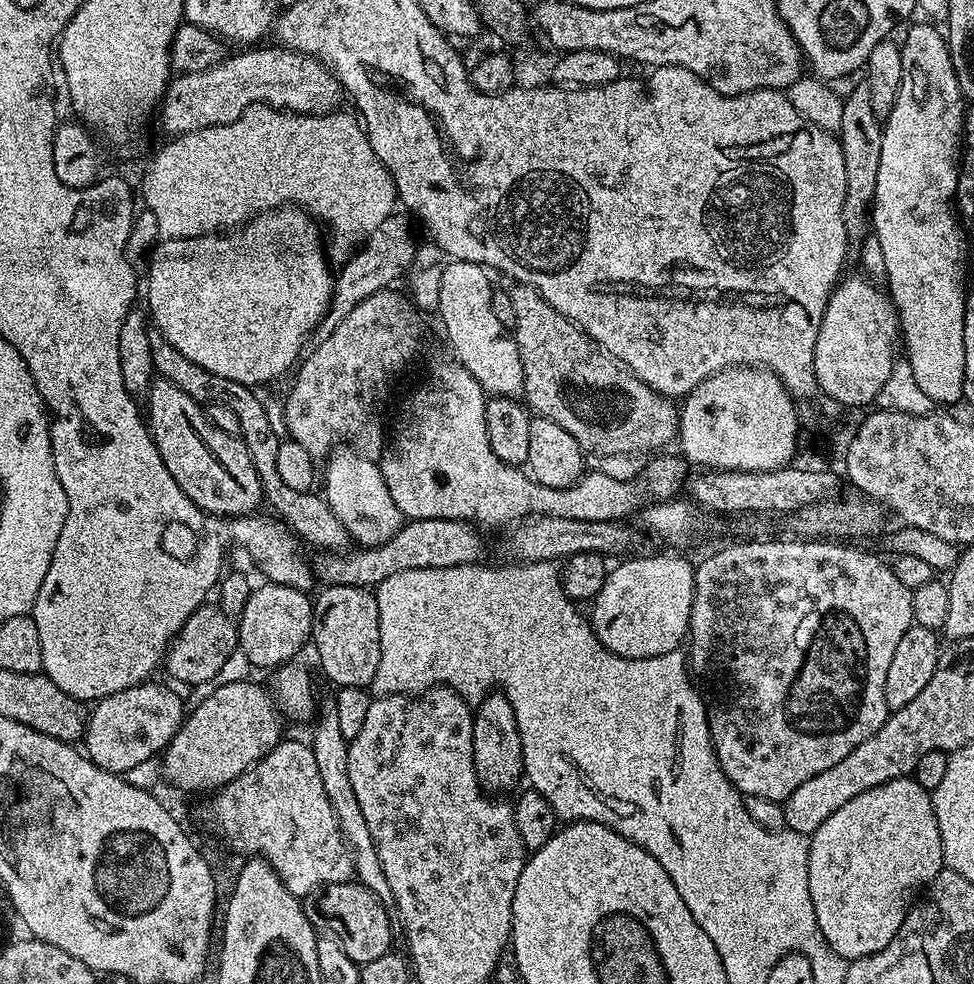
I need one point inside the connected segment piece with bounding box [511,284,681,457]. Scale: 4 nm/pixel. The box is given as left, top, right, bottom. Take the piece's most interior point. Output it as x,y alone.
568,378

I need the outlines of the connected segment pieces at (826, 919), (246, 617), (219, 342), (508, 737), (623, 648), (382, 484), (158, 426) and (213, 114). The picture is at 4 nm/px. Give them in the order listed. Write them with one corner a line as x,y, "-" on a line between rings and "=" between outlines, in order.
907,776
874,786
874,790
858,794
858,798
850,798
846,806
834,810
834,814
818,826
808,845
810,898
814,902
816,931
822,933
825,945
844,962
869,956
890,946
890,938
898,934
914,897
927,889
944,867
942,838
930,792
923,789
915,778
=
269,582
259,588
253,587
246,602
245,609
238,617
240,633
239,651
256,668
275,670
281,664
297,659
296,656
312,639
312,606
311,595
294,586
=
285,206
271,212
261,212
259,216
253,216
248,223
239,225
235,230
225,231
223,234
195,236
181,240
160,240
157,245
152,252
152,265
148,268
148,304
146,303
146,308
150,313
151,323
155,327
157,324
160,327
157,328
159,335
172,344
174,350
186,354
186,358
190,358
190,362
198,362
198,366
202,366
202,370
210,370
210,374
222,374
222,378
230,378
230,382
257,386
256,384
264,384
267,380
278,379
292,363
295,365
301,359
308,335
312,336
317,331
320,320
327,314
328,308
331,306
334,272
328,269
329,257
326,255
326,248
322,243
321,229
318,227
317,221
309,216
303,207
=
493,690
475,705
472,718
472,737
474,738
474,766
480,779
480,787
489,794
508,794
519,780
522,780
524,771
524,751
522,738
518,730
518,722
514,718
514,706
510,706
510,698
499,690
=
644,556
625,559
611,569
591,605
590,623
602,646
609,648
623,660
654,658
667,652
677,651
680,643
685,643
689,635
688,622
692,613
692,591
696,589
696,574
693,561
683,560
680,556
=
340,446
327,457
328,470
322,480
322,495
328,501
328,508
336,515
347,530
349,537
357,545
365,548
379,548
380,545
390,542
392,538
404,527
406,517
398,510
394,498
390,496
390,490
380,473
380,465
371,456
365,456
359,450
353,450
348,446
=
163,378
153,379
151,388
146,393
148,400
148,408
146,404
146,423
148,431
152,433
154,442
158,446
158,454
162,454
162,462
166,462
166,470
170,470
170,474
174,474
174,480
178,482
178,486
182,486
182,490
190,497
203,512
211,512
213,516
222,516
231,518
233,516
250,516
257,511
256,508
262,504
264,500
264,490
262,482
254,482
252,480
252,472
250,472
250,463
248,468
244,468
242,464
242,476
244,480
240,482
230,470
214,470
214,472
222,472
222,484
224,486
206,486
206,474
196,474
196,470
182,468
178,466
176,460
180,460
180,448
186,440
186,422
190,422
198,432
206,432
208,428
204,426
206,422
210,422
207,411
202,407
201,401
190,398
190,394
186,394
186,390
180,390
174,382
=
252,46
247,50
240,50
237,56
229,55
218,66
205,72
185,72
177,75
169,83
158,109
158,117
160,116
165,130
169,132
167,135
175,138
203,128
229,124
237,120
247,108
255,108
257,104
266,104
270,108
287,110
301,116
324,116
341,107
342,87
336,75
329,72
323,62
283,46
262,47
264,46

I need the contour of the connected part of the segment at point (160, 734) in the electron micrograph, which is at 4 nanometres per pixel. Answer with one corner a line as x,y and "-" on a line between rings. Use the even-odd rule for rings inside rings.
156,683
135,684
91,705
82,748
88,759
102,770
122,774
138,766
138,762
159,757
184,723
186,707
179,694
164,684

